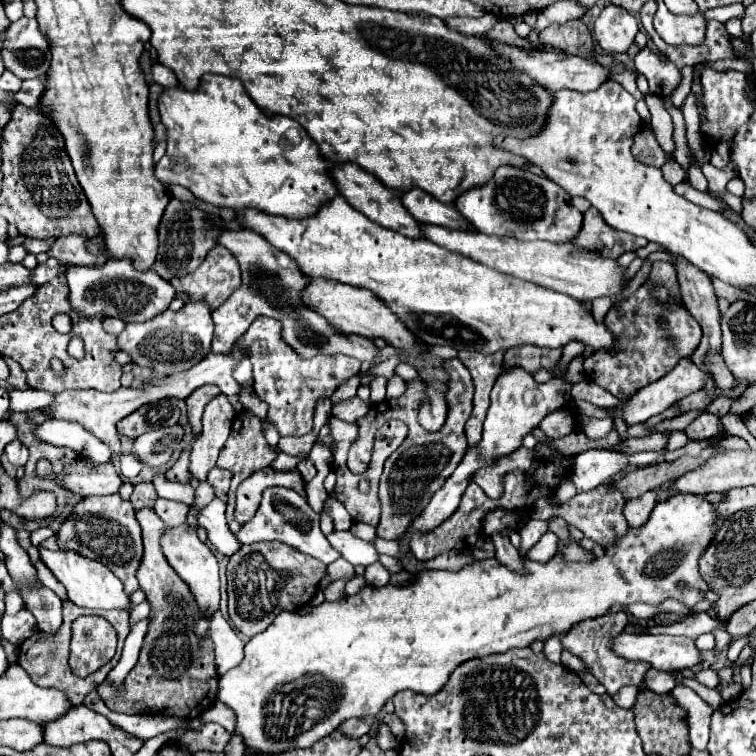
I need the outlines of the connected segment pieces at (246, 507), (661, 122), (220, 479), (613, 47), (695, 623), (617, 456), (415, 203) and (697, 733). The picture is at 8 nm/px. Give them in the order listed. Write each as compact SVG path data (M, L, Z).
M272 467L258 469L248 479L244 479L236 489L236 511L234 511L236 521L238 523L250 521L260 505L262 491L266 487L274 487L274 485L290 487L290 489L296 489L298 493L304 495L302 483L300 483L300 477L296 471L276 471Z
M648 93L644 97L648 109L650 109L650 115L652 115L652 131L660 143L660 147L668 153L674 151L674 141L672 141L672 131L674 131L674 125L672 125L672 117L668 115L668 111L664 109L662 105L662 97L656 97L652 93Z
M214 467L208 473L208 483L214 487L214 493L226 501L226 493L228 493L228 487L230 487L230 471Z
M606 5L594 23L594 39L606 51L624 53L638 33L636 19L620 5Z
M692 613L692 615L684 617L684 619L680 619L678 623L672 623L672 625L654 625L653 627L638 627L634 623L626 625L626 631L630 634L668 634L688 637L688 639L696 639L702 633L712 633L714 629L726 631L726 623L720 621L720 619L716 621L708 613Z
M588 449L574 457L572 481L577 493L584 493L624 473L628 465L629 455L612 449Z
M410 189L408 193L400 193L400 201L408 211L412 211L412 217L420 223L432 223L442 225L448 229L472 229L460 213L442 201L436 201L434 197L428 197L428 193L420 189Z
M684 685L674 687L674 691L670 695L687 713L692 747L706 751L710 734L712 707L700 695L696 695L690 687L684 687Z

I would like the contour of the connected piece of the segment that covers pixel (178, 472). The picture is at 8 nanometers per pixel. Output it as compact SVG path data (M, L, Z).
M186 447L182 453L180 453L180 459L174 463L174 467L170 468L166 473L166 477L172 481L180 481L184 485L190 483L190 469L188 469L188 461L190 461L190 447Z

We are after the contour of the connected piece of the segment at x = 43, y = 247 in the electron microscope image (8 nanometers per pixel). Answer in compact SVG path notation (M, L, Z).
M54 237L50 239L26 239L24 241L24 247L30 251L30 253L34 253L34 255L38 255L38 253L42 253L42 251L48 251L52 245L54 245Z

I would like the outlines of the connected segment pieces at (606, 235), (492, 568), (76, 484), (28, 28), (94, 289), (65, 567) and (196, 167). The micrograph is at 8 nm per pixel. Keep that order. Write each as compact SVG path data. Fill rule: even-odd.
M590 207L584 213L580 237L576 237L576 241L572 241L572 243L580 245L580 247L588 247L588 249L600 249L600 251L604 247L608 247L608 257L618 259L624 251L636 251L636 249L644 247L648 241L644 241L640 237L632 237L630 233L620 233L618 229L612 229L602 219L600 211Z
M676 493L672 495L670 499L666 501L660 501L650 519L638 527L638 529L628 529L628 533L624 537L620 537L620 541L616 541L614 547L606 547L606 557L602 559L596 559L592 563L564 563L560 553L554 555L546 565L542 563L536 563L536 561L530 561L530 559L524 559L524 565L526 565L526 575L520 575L520 573L514 573L510 569L504 569L504 565L500 565L496 559L482 559L482 561L476 561L472 565L466 565L464 569L460 571L420 571L416 577L416 581L408 587L392 587L392 585L386 585L386 587L370 587L366 585L360 593L348 597L344 595L342 599L338 601L324 601L320 605L316 605L308 615L298 615L298 613L290 613L290 611L284 611L280 613L270 625L268 629L264 629L262 633L254 635L246 647L244 647L244 659L238 667L230 669L228 673L224 673L224 677L218 679L218 701L226 703L234 715L236 715L236 735L240 735L244 739L244 745L248 749L254 749L254 751L260 751L260 753L282 753L290 747L312 747L318 739L330 735L342 721L346 719L352 719L352 717L374 717L388 699L392 699L398 691L404 691L404 689L412 689L416 693L422 693L422 695L434 695L438 693L444 683L448 681L450 673L464 661L468 659L474 659L474 657L484 657L488 653L504 653L512 647L528 647L532 641L536 639L542 639L546 641L550 635L556 635L556 633L566 633L572 625L576 625L578 621L584 621L584 619L592 619L592 617L600 617L600 615L606 615L610 613L610 607L628 607L632 603L648 603L648 605L660 605L666 597L674 597L678 601L682 601L684 605L688 607L694 607L702 597L698 595L698 591L706 591L708 585L704 583L704 579L700 577L698 573L698 557L704 553L704 549L710 545L712 537L716 533L716 527L714 527L714 511L712 511L712 505L700 497L700 495L692 495L692 493ZM678 581L684 581L688 583L690 587L690 593L682 593L676 583Z
M82 459L78 463L66 465L64 473L60 477L54 477L54 481L82 497L86 495L112 495L118 493L122 487L122 479L118 473L114 473L114 467L110 463L96 465L90 459Z
M26 19L26 23L12 23L8 33L12 37L4 39L4 67L20 79L44 77L50 67L50 47L46 37L38 31L36 19Z
M50 257L46 263L38 265L32 271L32 283L34 285L44 285L48 281L54 281L60 277L64 271L66 283L68 283L68 301L72 305L72 311L78 311L84 317L94 317L94 315L108 315L108 317L118 317L124 323L130 321L148 321L156 317L158 313L166 311L170 301L174 299L174 289L168 281L164 281L160 275L154 271L140 273L132 261L124 259L108 259L100 267L62 267L58 259Z
M38 547L42 563L54 573L54 577L66 587L68 599L76 603L78 607L90 607L90 609L128 609L130 611L130 599L124 593L124 587L120 579L100 561L88 559L76 551L64 551L56 549L50 551L46 547Z
M204 75L200 79L200 85L196 91L188 91L184 87L170 87L170 89L164 89L162 95L158 97L158 111L160 111L160 117L162 117L162 125L166 127L166 155L156 163L154 167L154 175L164 183L164 185L182 185L186 189L190 189L196 197L216 205L216 207L230 207L230 209L244 209L244 207L254 207L254 209L260 209L264 213L272 213L272 215L284 215L284 217L292 217L292 219L302 219L302 217L308 217L308 215L314 215L320 207L320 203L332 199L334 195L338 195L334 183L332 183L332 177L328 173L328 163L326 159L322 157L318 145L308 137L306 131L302 131L302 125L290 117L284 117L284 115L268 115L264 113L264 109L260 109L252 97L248 97L244 85L238 81L238 79L232 79L232 77L224 77L224 75Z

